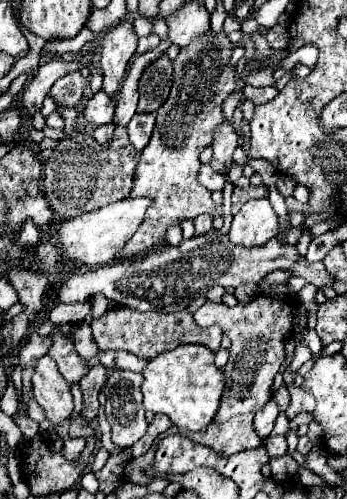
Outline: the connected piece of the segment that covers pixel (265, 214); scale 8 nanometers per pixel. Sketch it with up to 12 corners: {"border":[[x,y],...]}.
{"border":[[269,199],[247,201],[229,239],[261,247],[279,233]]}

